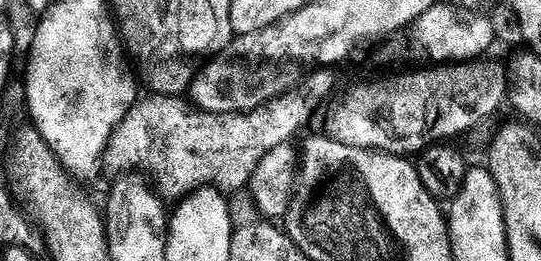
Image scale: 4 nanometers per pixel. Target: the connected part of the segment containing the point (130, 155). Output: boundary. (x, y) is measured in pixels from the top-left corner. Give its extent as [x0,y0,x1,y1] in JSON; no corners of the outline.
[107,96,199,203]

